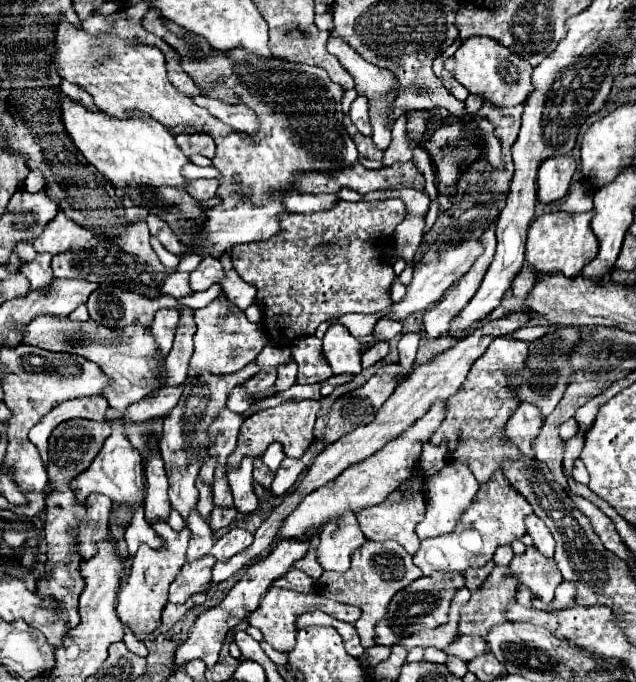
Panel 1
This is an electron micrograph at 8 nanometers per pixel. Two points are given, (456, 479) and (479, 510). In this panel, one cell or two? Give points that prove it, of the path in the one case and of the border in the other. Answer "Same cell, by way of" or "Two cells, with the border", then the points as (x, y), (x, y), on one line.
Two cells, with the border (420, 541), (453, 532), (457, 523), (462, 519), (464, 512), (472, 504), (472, 500), (476, 497), (481, 485)

